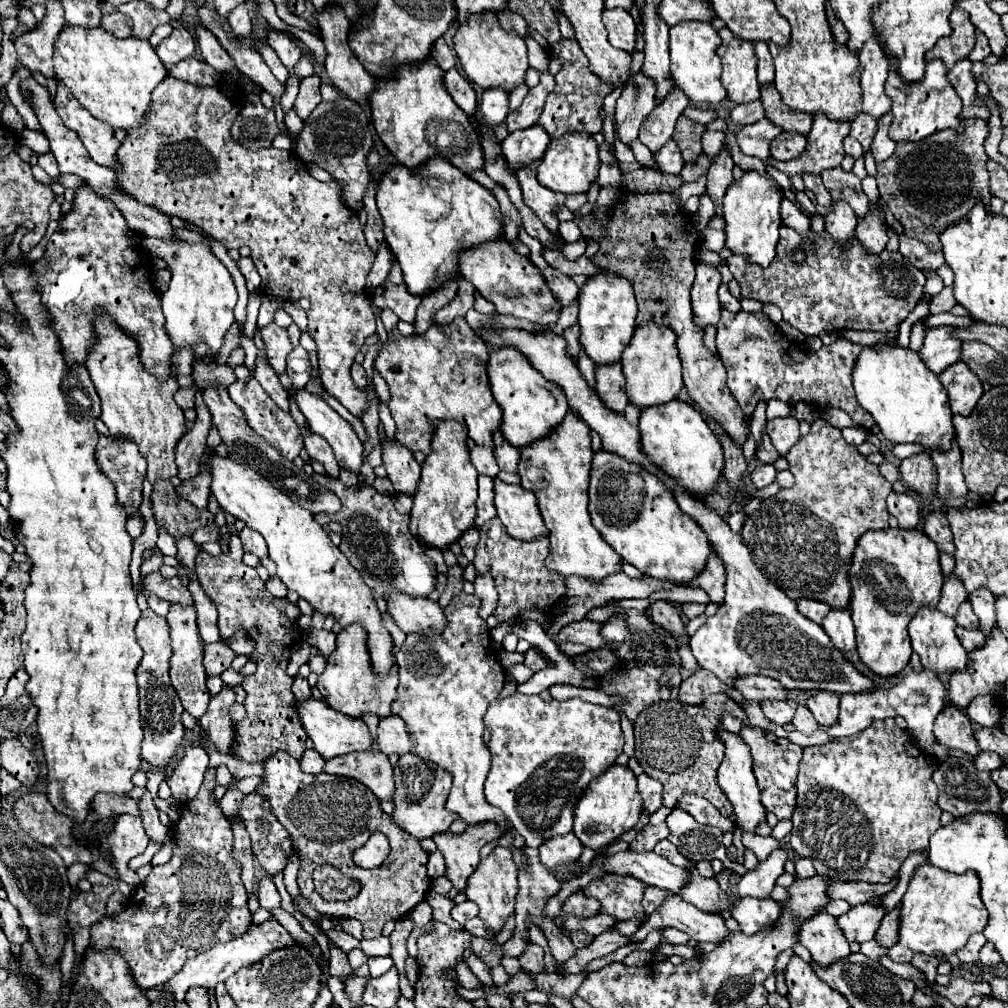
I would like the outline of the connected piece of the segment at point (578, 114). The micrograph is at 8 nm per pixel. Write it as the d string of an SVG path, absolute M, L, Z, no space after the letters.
M561 40L557 44L551 46L551 50L555 50L563 62L563 70L555 76L555 88L549 92L545 106L543 106L543 114L539 116L537 124L541 124L547 134L551 138L559 138L565 132L587 132L587 134L597 134L601 132L601 104L603 98L613 90L611 84L599 80L599 76L595 76L589 70L587 64L587 56L583 56L579 44L575 40Z

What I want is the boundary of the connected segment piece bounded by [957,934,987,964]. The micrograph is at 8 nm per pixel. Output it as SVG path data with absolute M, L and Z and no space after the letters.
M975 934L971 936L971 940L965 944L965 948L957 954L959 960L963 964L979 964L979 950L983 948L983 944L987 942L987 938L983 934Z

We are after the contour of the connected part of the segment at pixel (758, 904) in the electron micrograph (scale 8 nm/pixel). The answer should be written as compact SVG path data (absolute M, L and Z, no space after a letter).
M747 898L733 904L731 916L739 922L743 934L757 934L759 930L773 928L779 922L781 908L771 898Z

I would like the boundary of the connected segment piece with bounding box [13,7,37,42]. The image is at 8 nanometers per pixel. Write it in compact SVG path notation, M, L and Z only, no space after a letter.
M26 7L20 8L17 15L17 19L19 20L19 22L21 22L21 24L19 24L19 28L17 29L17 32L13 34L13 42L15 42L15 40L19 36L31 30L37 23L37 20L34 17L32 11Z

